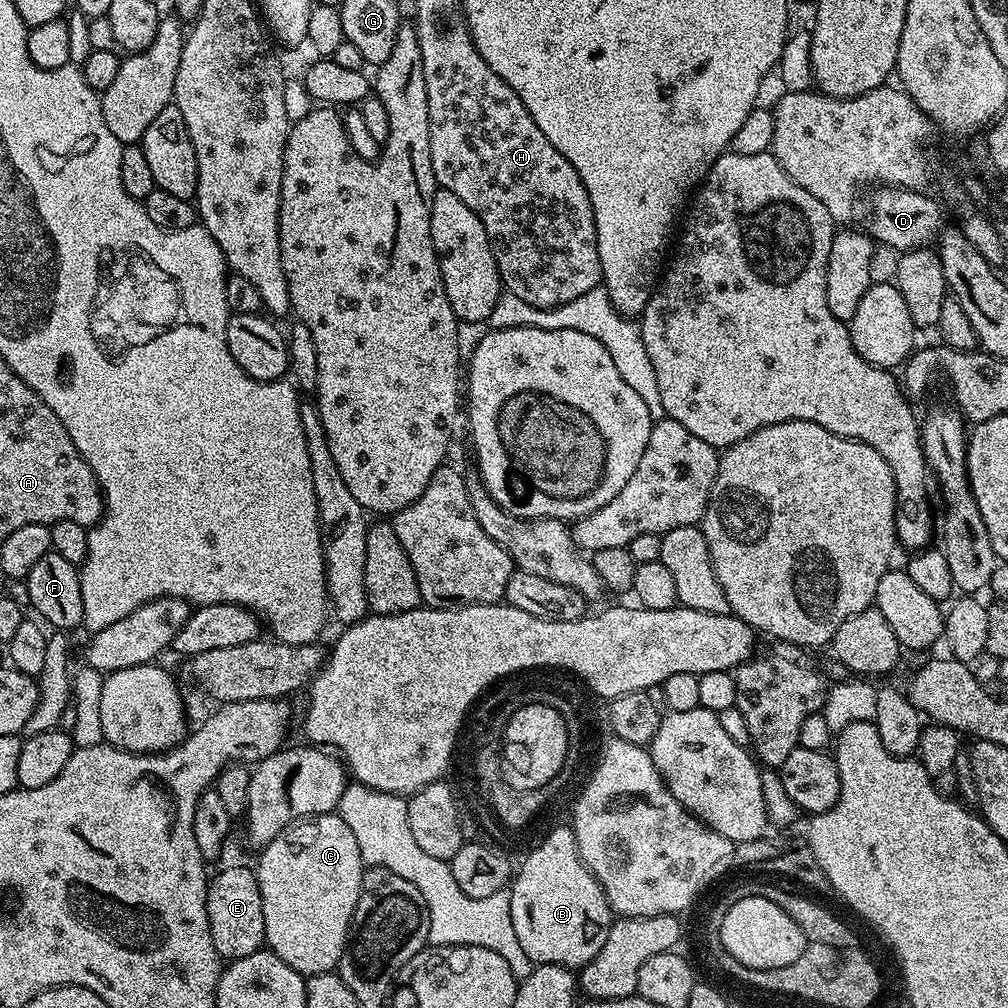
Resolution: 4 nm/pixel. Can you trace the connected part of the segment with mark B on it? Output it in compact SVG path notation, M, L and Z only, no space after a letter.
M561 831L548 832L545 837L525 858L524 865L521 868L519 865L510 884L510 918L514 934L518 934L518 946L526 950L533 965L557 964L579 970L595 958L598 950L602 950L602 942L606 942L606 934L610 934L614 923L614 913L602 886L582 862L578 850L572 851L572 838Z

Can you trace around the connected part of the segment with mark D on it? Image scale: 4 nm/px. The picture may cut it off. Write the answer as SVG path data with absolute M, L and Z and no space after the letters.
M876 186L871 189L872 192L872 209L869 210L868 216L872 221L866 225L866 231L873 241L889 244L890 247L896 248L897 253L909 252L911 248L927 248L937 243L940 231L946 227L944 220L945 205L934 195L927 196L927 191L917 190L915 188L894 188L891 186Z

